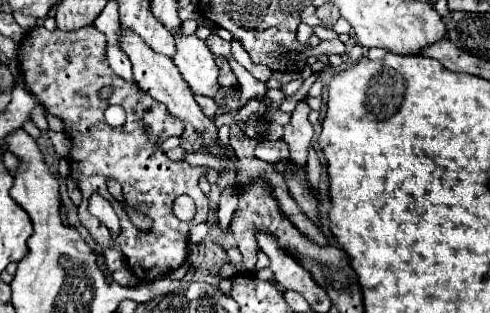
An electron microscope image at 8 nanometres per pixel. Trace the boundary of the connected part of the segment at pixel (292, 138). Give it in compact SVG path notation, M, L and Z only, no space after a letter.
M299 101L297 109L293 111L291 121L285 125L283 141L289 147L289 161L293 161L297 167L307 165L307 153L311 147L313 137L313 125L307 121L309 105L305 101Z

